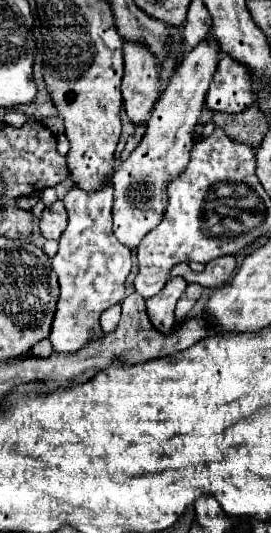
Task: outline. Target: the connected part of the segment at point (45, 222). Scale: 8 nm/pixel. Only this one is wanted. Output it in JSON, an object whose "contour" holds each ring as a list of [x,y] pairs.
{"contour":[[[57,200],[55,204],[51,204],[51,206],[45,208],[45,212],[43,212],[43,216],[41,216],[39,228],[41,228],[43,238],[59,240],[59,236],[61,236],[63,230],[65,230],[65,226],[67,226],[67,210],[65,210],[63,202]]]}

